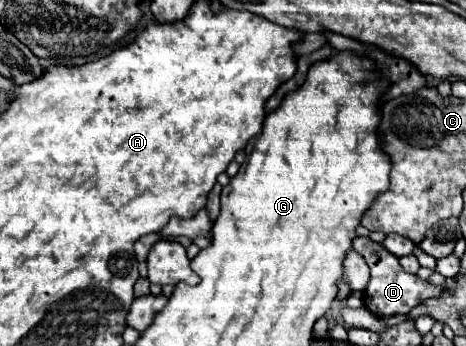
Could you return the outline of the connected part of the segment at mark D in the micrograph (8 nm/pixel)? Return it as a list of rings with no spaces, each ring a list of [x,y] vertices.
[[[355,237],[353,249],[359,251],[365,257],[367,265],[371,267],[371,281],[365,289],[363,301],[365,301],[365,307],[373,315],[407,315],[413,307],[421,305],[429,297],[435,297],[443,291],[439,287],[433,287],[427,281],[421,281],[417,275],[405,273],[399,267],[399,259],[395,255],[391,255],[389,251],[385,251],[385,247],[381,243],[373,243],[369,237]]]

